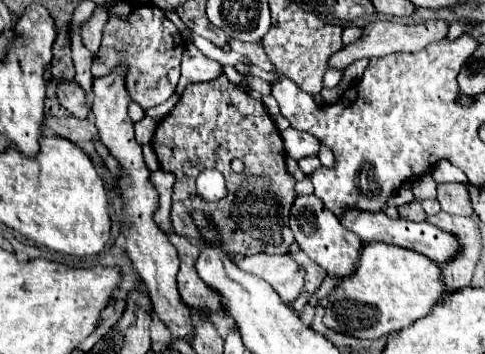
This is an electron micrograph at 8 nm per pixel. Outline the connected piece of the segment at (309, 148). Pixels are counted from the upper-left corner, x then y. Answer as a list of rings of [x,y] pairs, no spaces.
[[[287,128],[287,130],[281,132],[281,138],[283,138],[283,144],[285,144],[287,156],[291,156],[295,160],[319,154],[321,142],[313,134],[309,134],[309,132]]]

